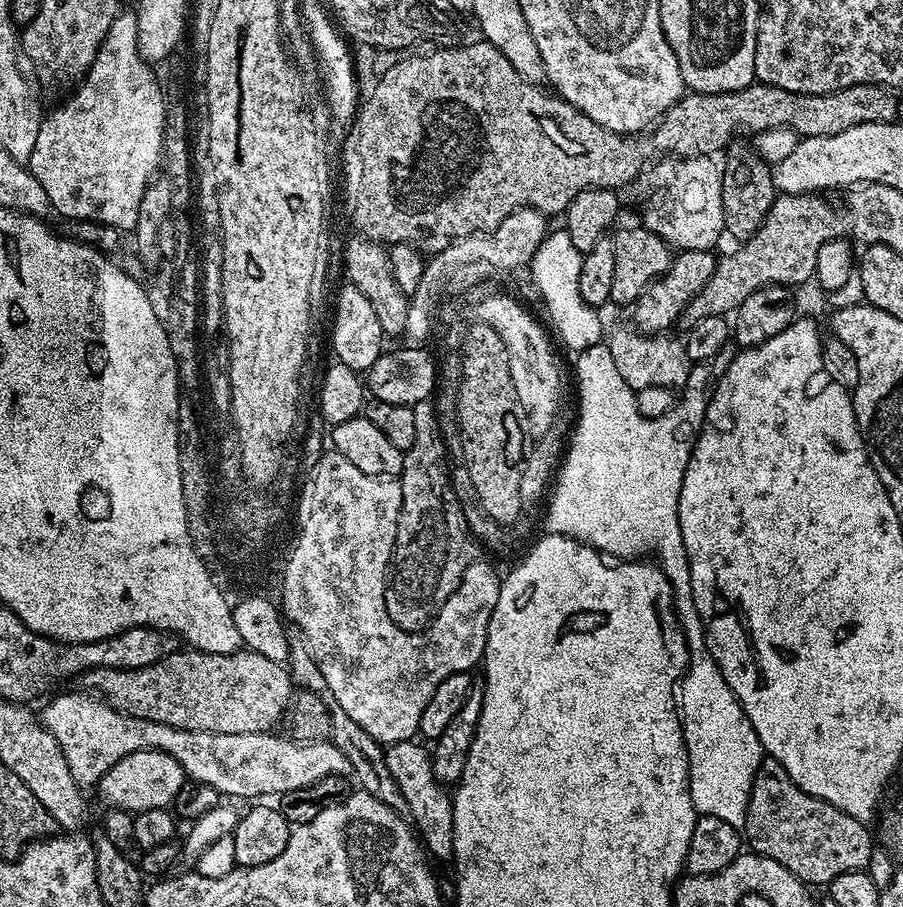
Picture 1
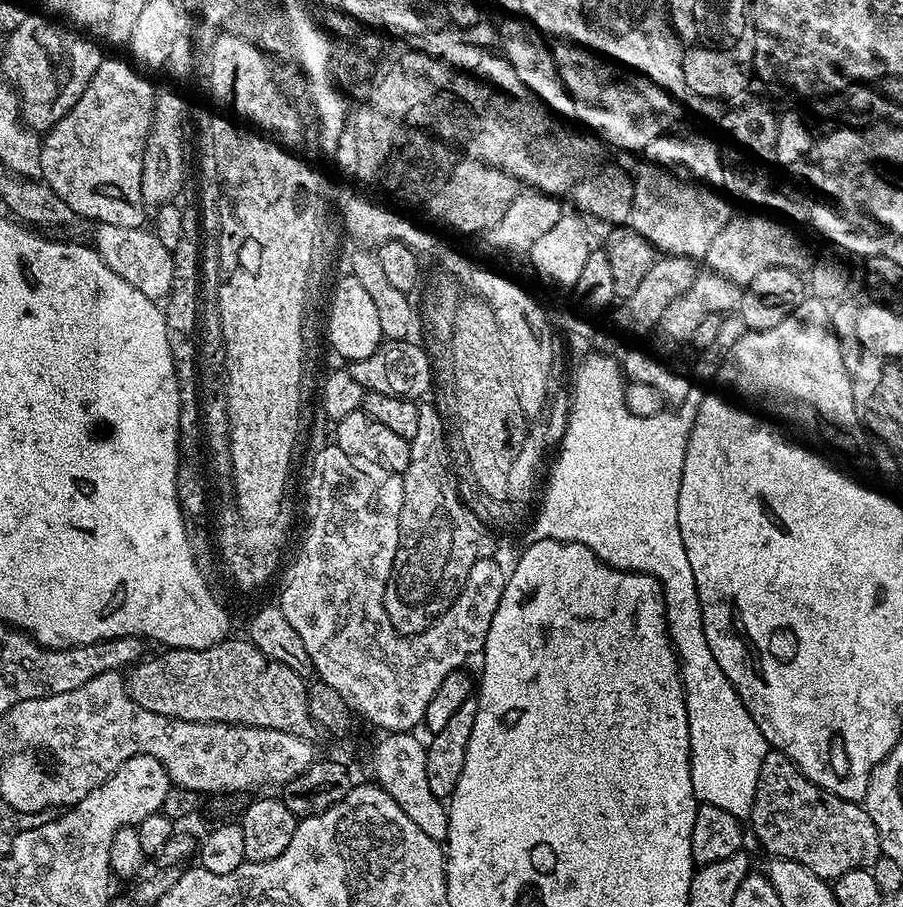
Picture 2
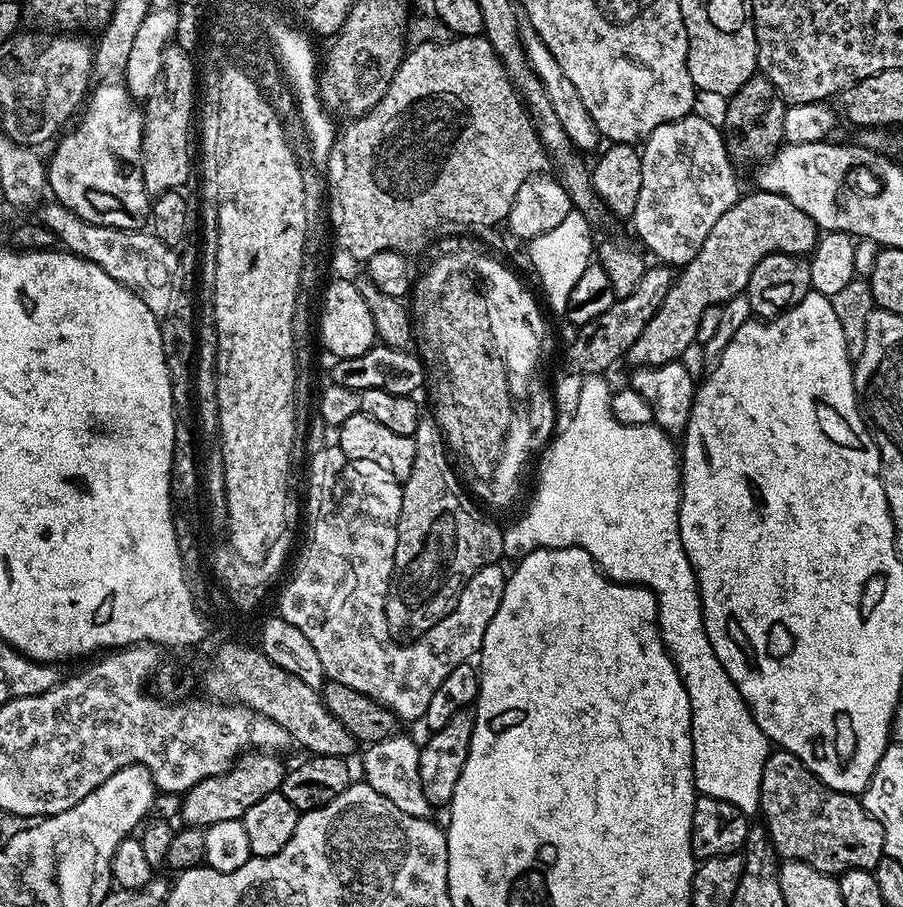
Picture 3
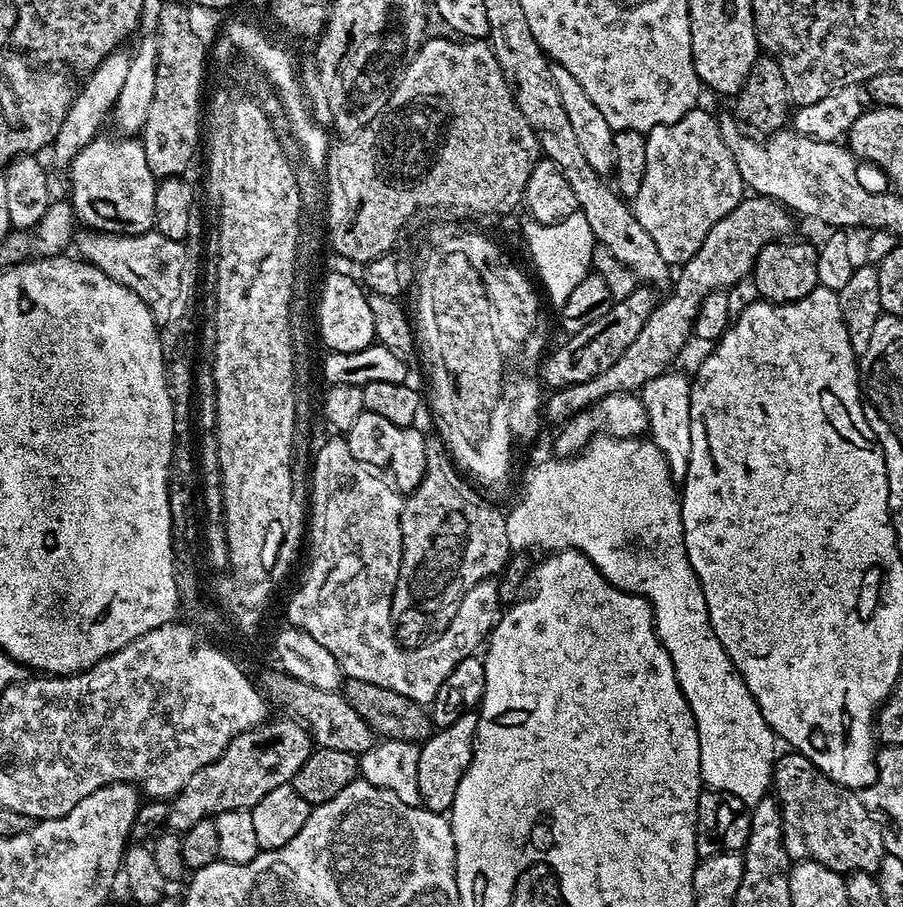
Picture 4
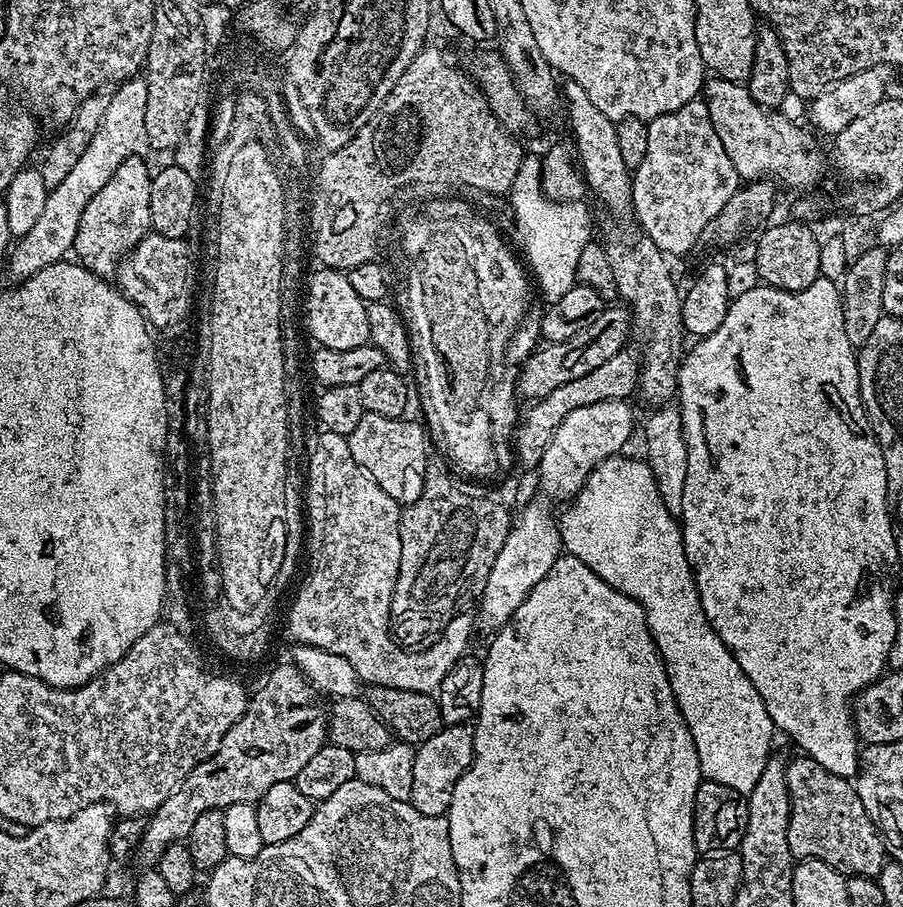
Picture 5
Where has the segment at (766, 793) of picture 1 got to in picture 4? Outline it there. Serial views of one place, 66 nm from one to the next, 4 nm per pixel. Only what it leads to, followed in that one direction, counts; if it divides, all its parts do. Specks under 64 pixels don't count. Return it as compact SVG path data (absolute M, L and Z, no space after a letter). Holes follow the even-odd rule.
M791 750L785 753L785 756L783 753L776 757L772 770L772 788L776 801L780 803L784 845L789 861L813 860L841 874L875 873L886 856L884 833L881 825L866 810L863 799L853 789L826 778L826 774L822 774L822 770L818 770L818 766L814 766L814 762L810 762L810 758L802 753Z

